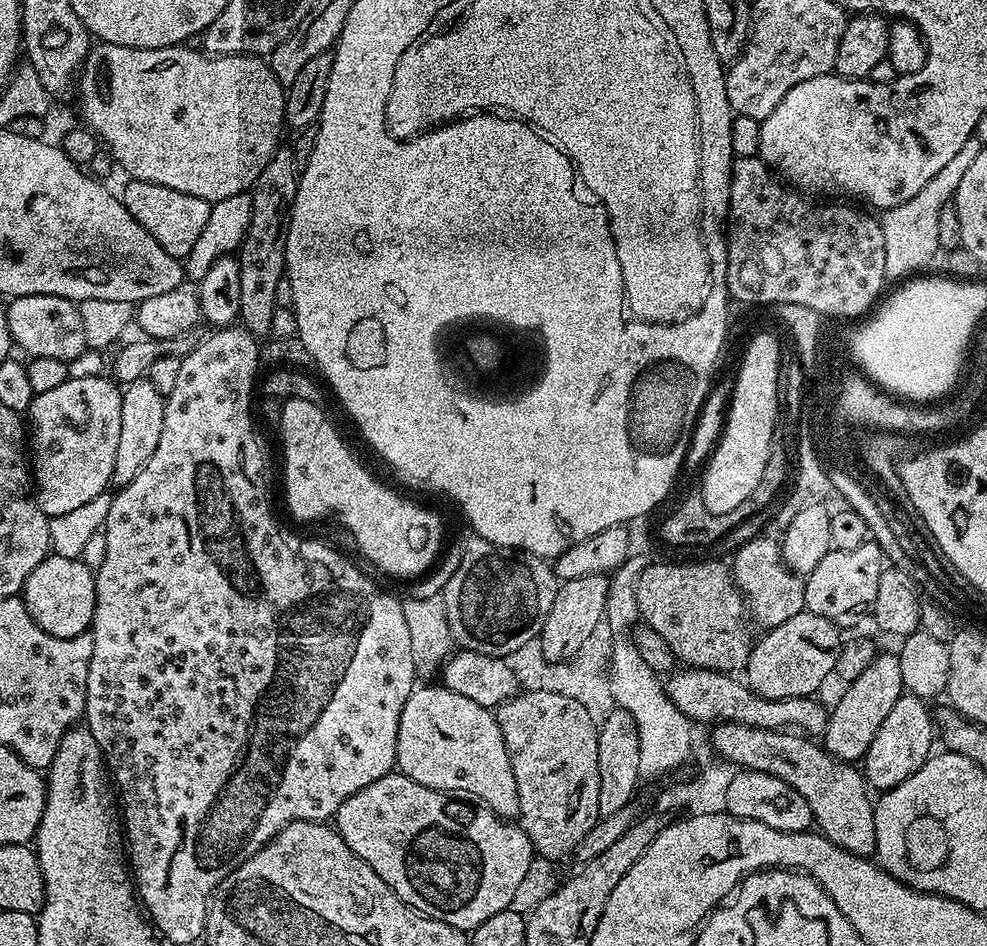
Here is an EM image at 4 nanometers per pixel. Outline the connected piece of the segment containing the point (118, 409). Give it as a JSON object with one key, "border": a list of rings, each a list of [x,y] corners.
{"border":[[[73,375],[55,390],[33,395],[32,404],[28,407],[26,416],[30,421],[30,460],[34,465],[34,495],[38,506],[49,518],[70,514],[70,510],[86,506],[90,498],[105,495],[112,484],[114,450],[118,450],[118,434],[122,431],[122,388],[115,379],[105,376]]]}

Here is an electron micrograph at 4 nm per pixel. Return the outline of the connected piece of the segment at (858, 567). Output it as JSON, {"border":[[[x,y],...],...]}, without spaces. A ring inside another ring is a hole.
{"border":[[[876,543],[863,544],[858,550],[832,548],[804,580],[805,609],[847,630],[871,613],[874,597],[878,595],[878,578],[882,578],[885,567],[885,556]]]}

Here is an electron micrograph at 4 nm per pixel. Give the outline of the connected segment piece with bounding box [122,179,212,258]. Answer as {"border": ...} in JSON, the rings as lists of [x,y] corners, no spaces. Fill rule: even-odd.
{"border":[[[129,179],[122,191],[122,199],[126,210],[132,217],[166,250],[171,256],[183,258],[188,255],[190,246],[202,234],[202,226],[206,226],[206,218],[210,218],[212,204],[202,198],[194,198],[194,194],[182,194],[182,190],[170,190],[170,186],[158,186],[154,182],[142,182]]]}

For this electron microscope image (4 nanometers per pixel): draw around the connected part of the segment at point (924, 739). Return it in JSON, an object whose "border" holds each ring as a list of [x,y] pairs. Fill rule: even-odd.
{"border":[[[905,694],[898,702],[894,702],[894,710],[882,722],[878,734],[874,734],[874,742],[866,750],[862,761],[862,773],[867,787],[872,790],[887,790],[906,782],[910,774],[914,774],[933,755],[934,716],[929,705],[919,696]]]}

